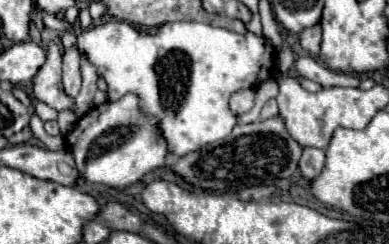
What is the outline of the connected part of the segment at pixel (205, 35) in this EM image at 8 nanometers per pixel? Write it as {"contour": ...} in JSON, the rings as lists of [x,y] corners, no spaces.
{"contour":[[[110,20],[100,26],[90,26],[78,34],[78,50],[98,70],[108,84],[108,100],[116,102],[122,96],[136,94],[138,108],[144,116],[158,118],[158,128],[168,144],[168,152],[174,158],[182,158],[190,152],[204,148],[216,140],[226,138],[236,126],[228,100],[234,92],[244,88],[256,88],[260,82],[272,78],[274,72],[274,48],[264,36],[236,34],[226,28],[202,24],[202,22],[170,22],[162,24],[158,32],[148,34],[136,30],[122,20]]]}

